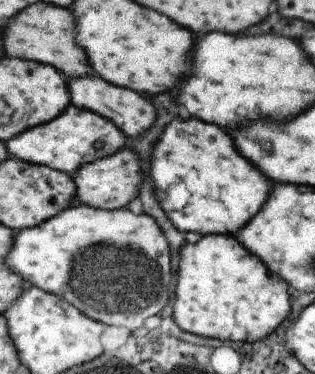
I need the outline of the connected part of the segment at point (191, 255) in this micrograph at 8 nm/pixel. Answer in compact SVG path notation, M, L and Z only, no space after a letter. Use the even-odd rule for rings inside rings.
M211 234L184 246L173 306L173 319L181 330L201 337L251 343L267 338L289 316L291 293L287 298L287 284L279 276L273 282L267 266L243 250L237 238Z

